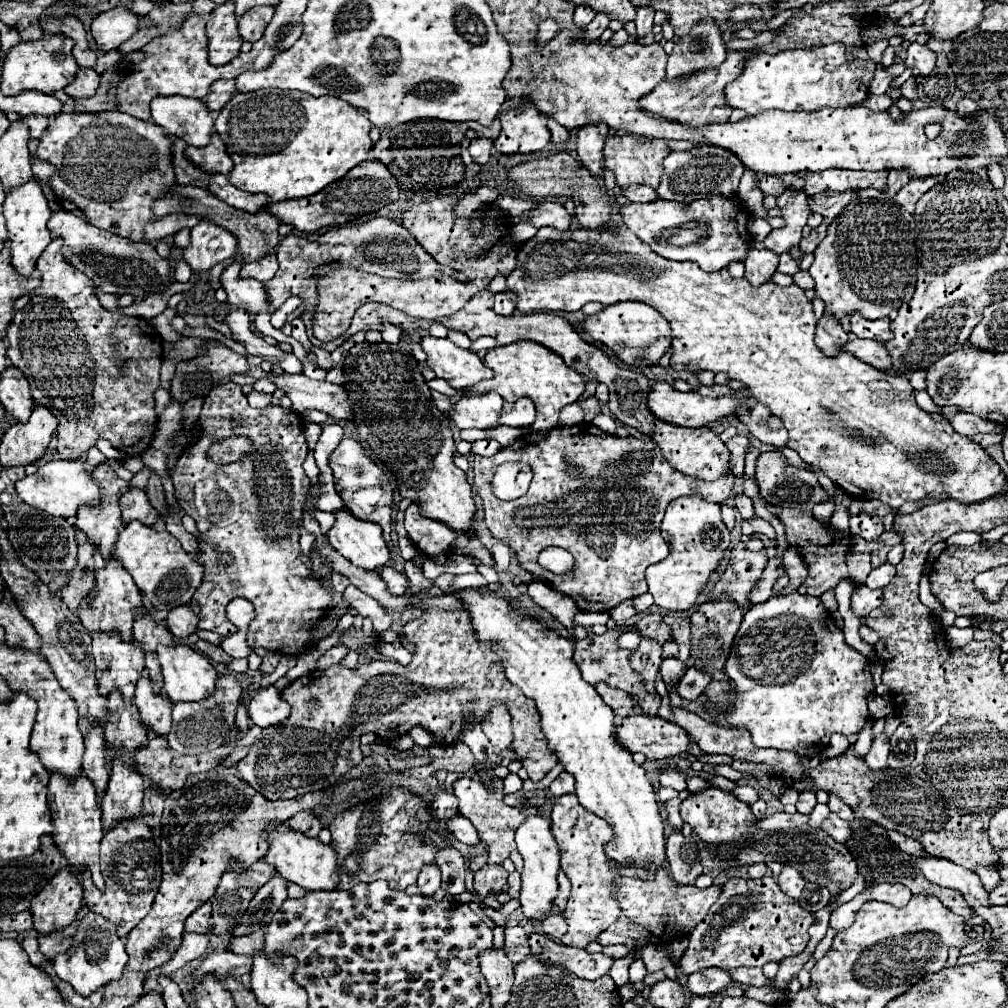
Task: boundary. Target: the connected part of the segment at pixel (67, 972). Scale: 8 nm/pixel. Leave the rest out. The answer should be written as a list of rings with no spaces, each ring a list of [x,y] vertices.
[[[89,911],[77,927],[73,949],[65,955],[57,955],[53,961],[53,967],[55,967],[57,977],[61,981],[67,981],[75,989],[75,993],[89,997],[91,993],[95,993],[103,985],[117,981],[123,973],[127,959],[129,957],[125,953],[125,943],[117,937],[115,925],[111,925],[111,921],[103,919],[101,915],[95,915]]]

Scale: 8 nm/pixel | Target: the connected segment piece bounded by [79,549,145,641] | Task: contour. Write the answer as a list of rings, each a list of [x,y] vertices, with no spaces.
[[[95,549],[95,587],[89,591],[87,601],[81,601],[79,605],[79,619],[85,625],[85,629],[93,635],[97,631],[103,633],[119,633],[125,641],[131,641],[133,633],[133,621],[137,615],[145,613],[145,605],[141,599],[141,593],[131,579],[131,575],[119,567],[121,563],[115,559],[105,561],[99,557],[99,551]]]

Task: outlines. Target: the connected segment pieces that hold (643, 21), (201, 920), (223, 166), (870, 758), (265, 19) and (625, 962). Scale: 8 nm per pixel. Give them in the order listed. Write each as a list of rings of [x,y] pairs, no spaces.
[[[637,7],[637,17],[635,17],[637,37],[643,37],[643,35],[651,33],[651,29],[653,29],[653,15],[655,15],[655,9],[651,9],[651,7]]]
[[[207,901],[203,907],[195,909],[187,921],[185,921],[185,931],[191,931],[191,933],[205,933],[207,927],[209,927],[209,919],[211,919],[211,903]]]
[[[217,133],[211,137],[211,143],[207,147],[203,147],[203,149],[187,147],[185,155],[191,163],[201,167],[209,175],[211,173],[227,175],[231,171],[231,165],[233,165],[231,157],[229,157],[229,153],[227,153],[227,149],[225,149],[225,145],[223,145],[223,141],[219,139]]]
[[[881,733],[875,737],[869,753],[865,755],[865,763],[875,771],[885,769],[887,767],[887,755],[889,755],[889,737],[885,733]]]
[[[253,7],[243,17],[239,17],[239,35],[243,41],[255,43],[261,39],[265,27],[273,17],[273,7]]]
[[[627,955],[627,957],[617,959],[613,963],[613,967],[609,969],[609,975],[611,975],[611,979],[615,981],[617,987],[623,987],[623,985],[629,983],[629,967],[631,967],[631,963],[633,963],[633,957]]]

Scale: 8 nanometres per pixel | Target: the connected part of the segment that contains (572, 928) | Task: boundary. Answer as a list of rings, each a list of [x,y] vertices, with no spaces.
[[[573,793],[555,799],[551,828],[560,851],[560,868],[567,873],[567,877],[571,877],[573,883],[567,909],[563,911],[569,931],[561,943],[571,947],[587,947],[587,943],[595,941],[599,933],[603,933],[619,917],[619,901],[611,895],[611,891],[615,891],[613,879],[617,873],[611,869],[605,855],[605,845],[613,839],[613,829],[603,819],[583,809]]]

